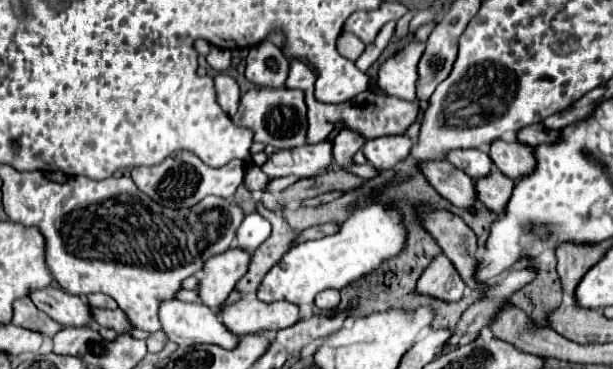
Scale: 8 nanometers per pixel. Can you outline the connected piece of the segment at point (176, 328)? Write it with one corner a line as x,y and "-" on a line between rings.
163,300
159,306
159,322
165,336
177,346
217,344
223,348
235,348
237,344
237,336
223,328
217,314
201,302

